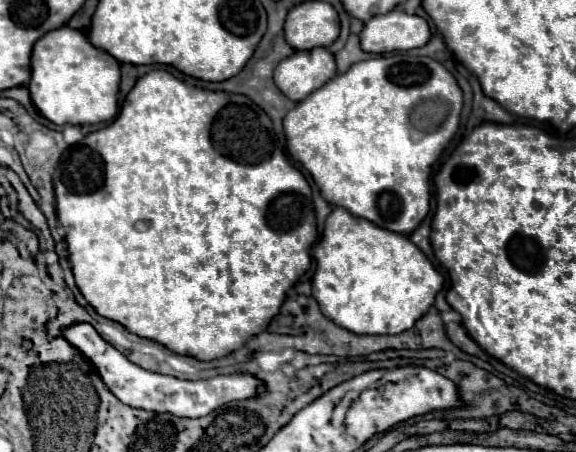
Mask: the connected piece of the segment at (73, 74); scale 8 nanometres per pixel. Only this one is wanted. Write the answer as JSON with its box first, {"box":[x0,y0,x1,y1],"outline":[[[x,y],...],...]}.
{"box":[30,26,120,124],"outline":[[[60,26],[44,34],[32,48],[30,98],[44,118],[62,124],[98,124],[114,118],[120,64],[108,52],[92,46],[84,32]]]}

